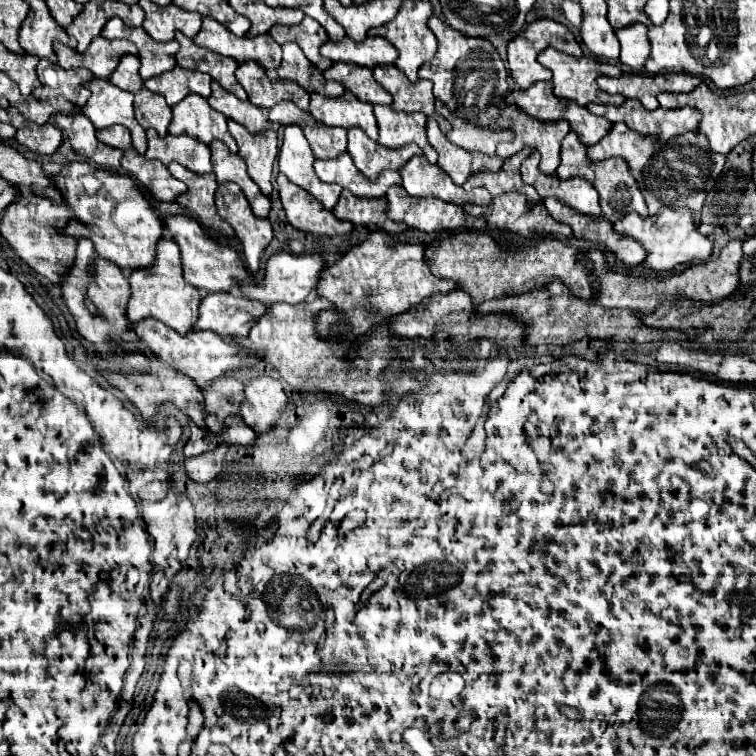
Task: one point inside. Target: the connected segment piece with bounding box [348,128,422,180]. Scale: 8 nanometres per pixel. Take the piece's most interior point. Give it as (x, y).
(371, 158)

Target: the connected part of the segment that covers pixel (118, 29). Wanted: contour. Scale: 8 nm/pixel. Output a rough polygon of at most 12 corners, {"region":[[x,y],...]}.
{"region":[[108,20],[100,34],[138,46],[142,80],[176,66],[176,42],[148,38],[142,28]]}

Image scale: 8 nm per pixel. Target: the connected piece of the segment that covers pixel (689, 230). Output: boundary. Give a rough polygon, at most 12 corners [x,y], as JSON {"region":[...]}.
{"region":[[690,210],[614,222],[646,250],[642,268],[668,274],[706,260],[712,242]]}

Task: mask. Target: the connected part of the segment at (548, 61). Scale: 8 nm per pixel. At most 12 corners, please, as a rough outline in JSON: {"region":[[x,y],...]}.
{"region":[[552,48],[538,62],[554,74],[554,96],[578,106],[600,102],[598,73],[619,77],[596,64]]}

